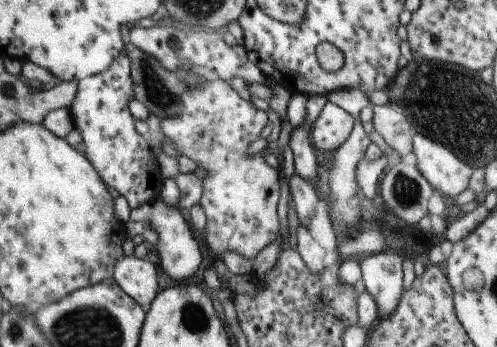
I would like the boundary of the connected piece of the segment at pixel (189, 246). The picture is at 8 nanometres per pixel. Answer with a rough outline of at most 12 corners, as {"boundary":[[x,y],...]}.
{"boundary":[[161,196],[131,218],[158,233],[164,272],[189,282],[203,264],[185,216]]}

